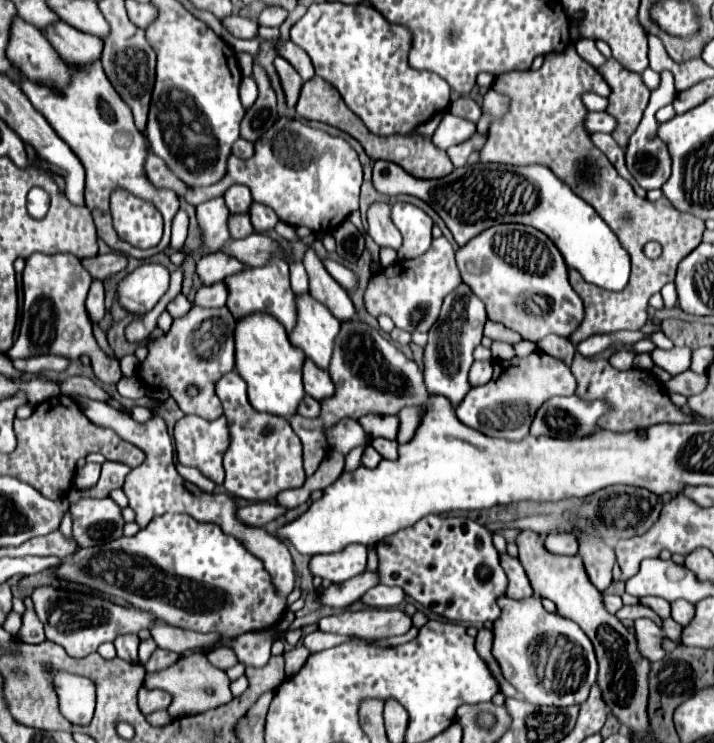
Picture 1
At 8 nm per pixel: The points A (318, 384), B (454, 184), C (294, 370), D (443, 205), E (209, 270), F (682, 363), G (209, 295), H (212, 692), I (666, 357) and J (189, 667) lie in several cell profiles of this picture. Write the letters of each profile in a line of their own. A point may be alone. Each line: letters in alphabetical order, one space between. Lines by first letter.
A
B D
C
E
F I
G
H J

